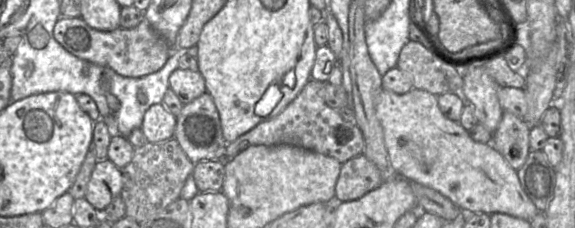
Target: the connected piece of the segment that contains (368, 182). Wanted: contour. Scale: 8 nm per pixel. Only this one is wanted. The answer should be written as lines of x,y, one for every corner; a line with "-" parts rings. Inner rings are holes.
364,154
355,156
341,166
335,185
337,202
348,202
361,198
378,188
385,181
385,175

